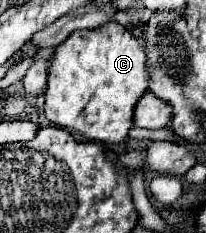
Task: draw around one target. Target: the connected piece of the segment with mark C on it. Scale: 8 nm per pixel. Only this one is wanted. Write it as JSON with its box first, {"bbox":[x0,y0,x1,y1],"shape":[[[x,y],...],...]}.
{"bbox":[45,21,149,143],"shape":[[[117,21],[99,29],[75,31],[49,59],[45,89],[45,117],[101,143],[121,143],[133,127],[137,101],[149,91],[147,53],[133,33]]]}

